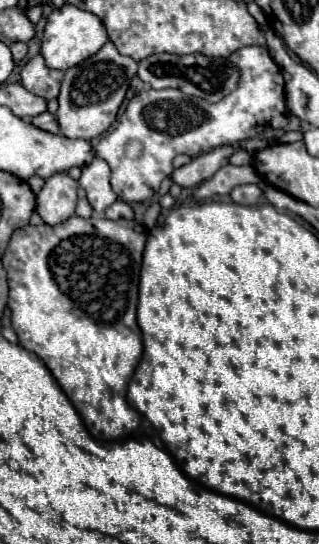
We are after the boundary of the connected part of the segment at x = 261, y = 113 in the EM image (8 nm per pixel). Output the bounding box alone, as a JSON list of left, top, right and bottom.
[93,46,289,202]

